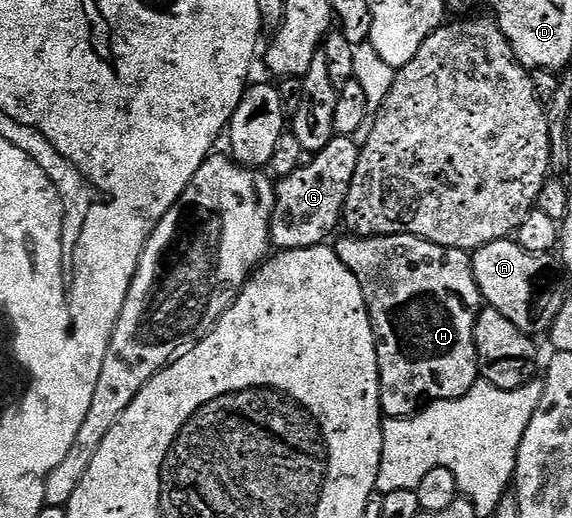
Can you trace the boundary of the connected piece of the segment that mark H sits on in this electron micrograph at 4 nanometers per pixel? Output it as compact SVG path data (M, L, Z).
M414 234L344 237L335 242L335 249L339 260L343 260L355 280L359 280L359 288L363 288L363 300L377 341L382 415L385 418L409 418L426 400L464 396L479 381L475 324L483 309L483 299L475 280L472 257L459 248L447 248Z

